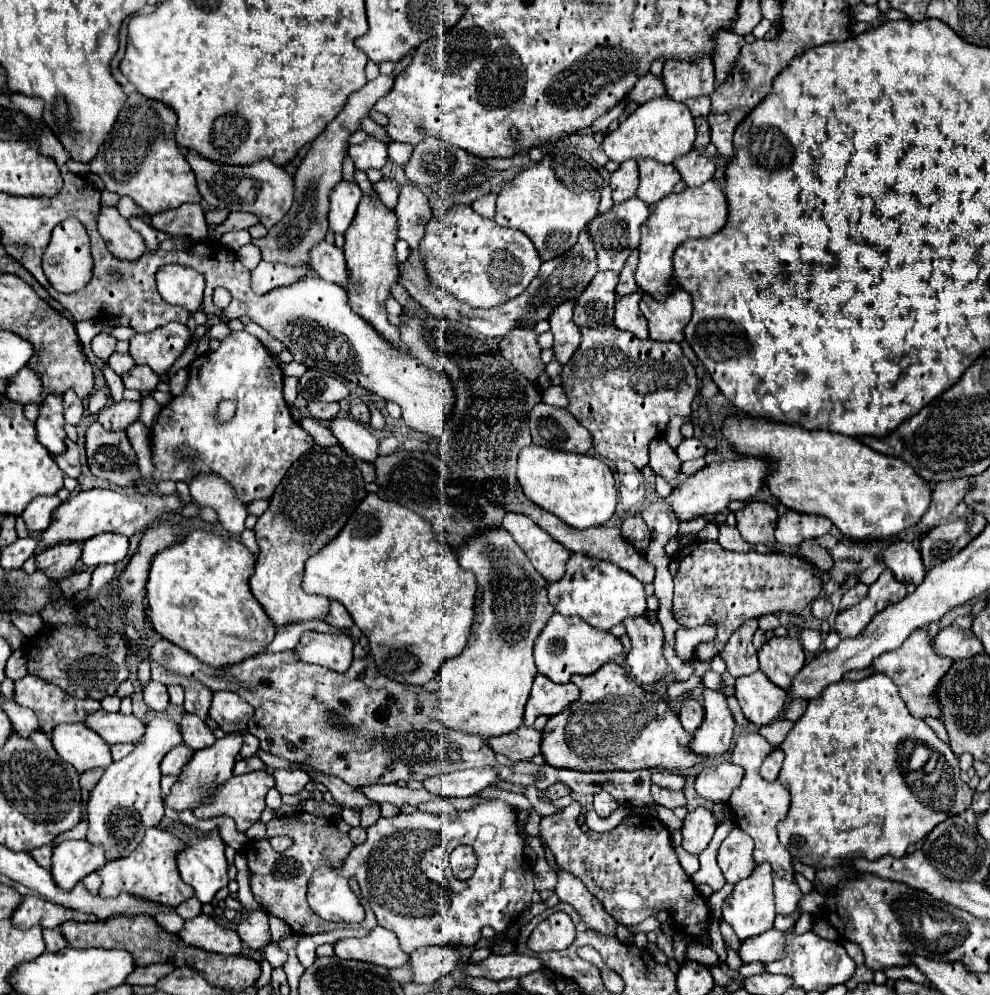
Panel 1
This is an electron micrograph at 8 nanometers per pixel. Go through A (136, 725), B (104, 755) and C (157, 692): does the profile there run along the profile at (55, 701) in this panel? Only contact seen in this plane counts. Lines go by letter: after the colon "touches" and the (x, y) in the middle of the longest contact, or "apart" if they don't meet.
A: touches (90, 713)
B: touches (66, 722)
C: apart

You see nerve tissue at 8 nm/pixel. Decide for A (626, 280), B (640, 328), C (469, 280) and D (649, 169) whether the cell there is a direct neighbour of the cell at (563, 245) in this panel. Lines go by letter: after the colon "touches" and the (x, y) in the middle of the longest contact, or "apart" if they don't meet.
A: apart
B: apart
C: touches (524, 233)
D: apart

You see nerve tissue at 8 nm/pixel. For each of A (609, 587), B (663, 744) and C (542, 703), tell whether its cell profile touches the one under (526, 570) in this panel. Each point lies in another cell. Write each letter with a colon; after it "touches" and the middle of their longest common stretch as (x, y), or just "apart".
A: touches (549, 599)
B: touches (505, 734)
C: touches (528, 698)

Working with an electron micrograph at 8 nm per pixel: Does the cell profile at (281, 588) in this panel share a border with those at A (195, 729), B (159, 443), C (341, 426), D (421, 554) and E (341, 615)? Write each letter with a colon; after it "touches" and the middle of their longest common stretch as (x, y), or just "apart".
A: apart
B: touches (286, 471)
C: touches (346, 452)
D: touches (323, 547)
E: touches (327, 610)

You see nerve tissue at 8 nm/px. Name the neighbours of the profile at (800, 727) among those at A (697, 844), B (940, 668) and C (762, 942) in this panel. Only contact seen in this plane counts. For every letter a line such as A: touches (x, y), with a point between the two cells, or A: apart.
A: apart
B: touches (900, 695)
C: apart

